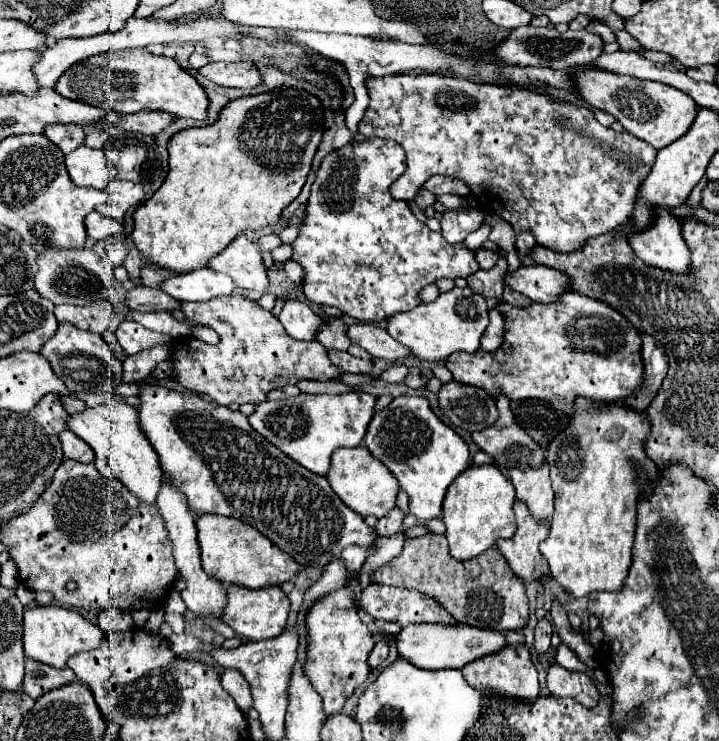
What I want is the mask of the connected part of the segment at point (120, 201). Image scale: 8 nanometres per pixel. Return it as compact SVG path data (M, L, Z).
M113 178L113 182L107 184L105 188L107 192L107 202L101 204L97 210L107 216L107 218L113 218L117 222L123 222L123 216L125 212L131 208L131 206L139 206L143 204L145 200L145 194L143 194L143 188L139 184L133 184L133 182L125 182L125 180L117 180Z

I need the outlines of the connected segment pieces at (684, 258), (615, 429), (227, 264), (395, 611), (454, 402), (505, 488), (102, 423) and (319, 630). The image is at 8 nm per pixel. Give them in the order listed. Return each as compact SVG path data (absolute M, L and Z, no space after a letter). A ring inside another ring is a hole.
M657 208L655 216L657 224L653 224L649 232L637 232L637 236L629 238L633 252L649 266L671 272L687 272L689 250L681 236L679 220L663 208Z
M579 398L575 402L577 412L571 416L571 422L563 434L559 434L547 452L547 460L551 466L551 482L555 490L555 514L551 518L551 534L545 542L541 542L541 554L549 562L549 572L557 580L557 584L573 598L585 598L591 592L619 592L621 584L627 578L631 566L631 550L635 540L635 506L641 496L641 488L635 484L633 462L643 464L645 472L651 478L657 476L653 472L653 460L647 458L643 442L649 434L649 424L645 414L637 414L619 404L597 404L597 408L589 408L589 400Z
M243 234L237 236L223 252L209 260L209 268L215 272L225 272L233 278L239 288L267 292L267 270L263 266L261 252Z
M369 584L361 592L359 604L373 618L387 620L387 622L397 622L399 626L409 626L409 624L457 624L457 620L453 620L453 616L449 616L447 610L441 604L437 604L433 598L429 598L429 596L417 592L417 590Z
M451 380L441 386L437 396L439 396L439 408L457 428L463 428L467 432L477 432L485 430L497 420L495 400L481 388Z
M471 464L453 480L443 500L443 522L447 526L449 552L455 560L471 560L483 554L499 538L511 538L515 532L515 488L495 466Z
M107 402L83 412L67 416L67 430L73 430L81 440L85 440L95 452L95 466L107 478L121 480L135 496L147 504L155 504L157 492L161 488L161 468L155 450L139 428L137 408L125 402Z
M345 584L337 592L321 596L321 600L317 600L317 604L313 604L313 608L309 608L309 612L305 614L305 628L309 628L305 676L309 684L313 684L313 690L321 694L323 712L327 716L339 714L355 688L369 678L371 668L367 664L367 656L375 646L373 634L359 618L353 584Z

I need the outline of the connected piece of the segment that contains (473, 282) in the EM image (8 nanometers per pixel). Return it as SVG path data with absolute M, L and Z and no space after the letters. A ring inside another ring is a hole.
M501 256L491 270L477 270L473 276L469 276L467 286L473 288L475 292L479 292L479 296L495 298L499 302L501 294L503 294L503 288L505 288L501 276L505 272L507 272L507 260Z

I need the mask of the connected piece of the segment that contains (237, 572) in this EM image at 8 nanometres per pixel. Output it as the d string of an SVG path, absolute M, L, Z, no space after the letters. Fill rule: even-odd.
M201 514L197 518L197 540L201 550L201 566L205 568L207 576L221 580L221 584L237 584L243 588L281 586L299 572L299 566L289 554L281 552L261 532L253 530L237 518Z

